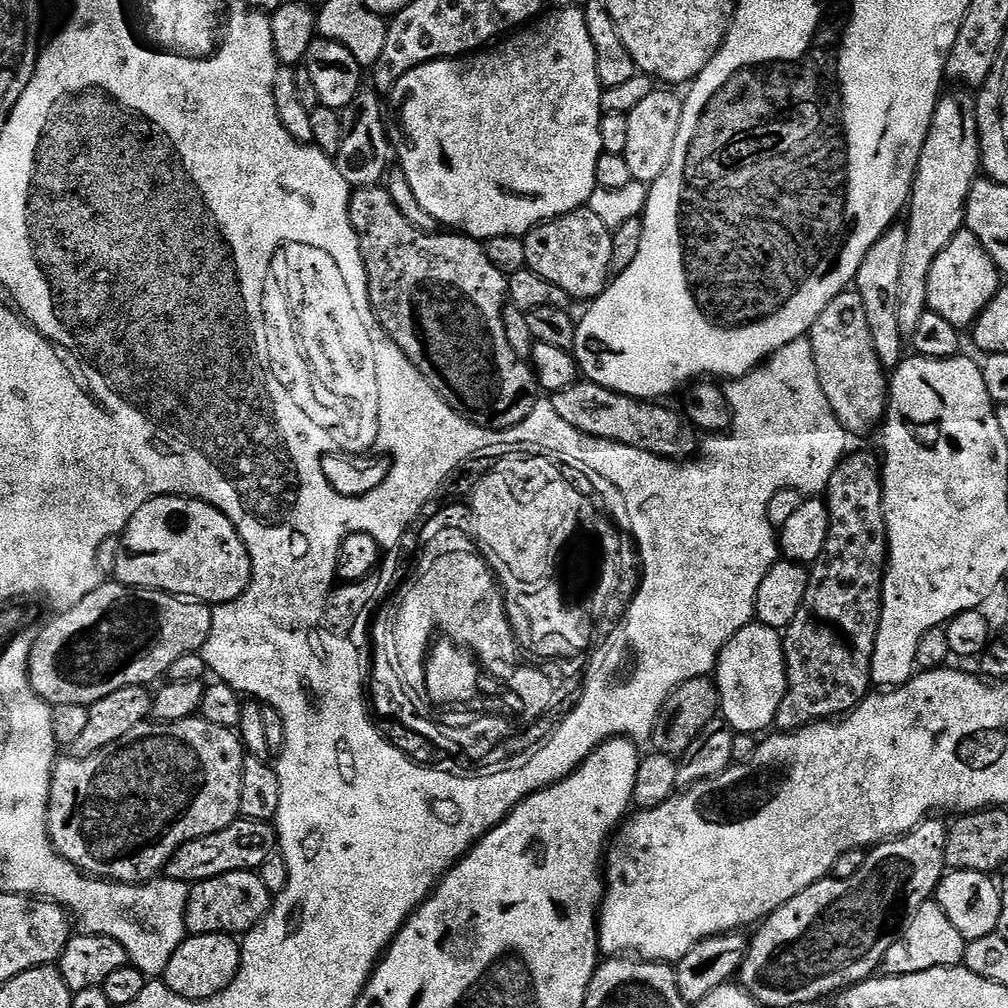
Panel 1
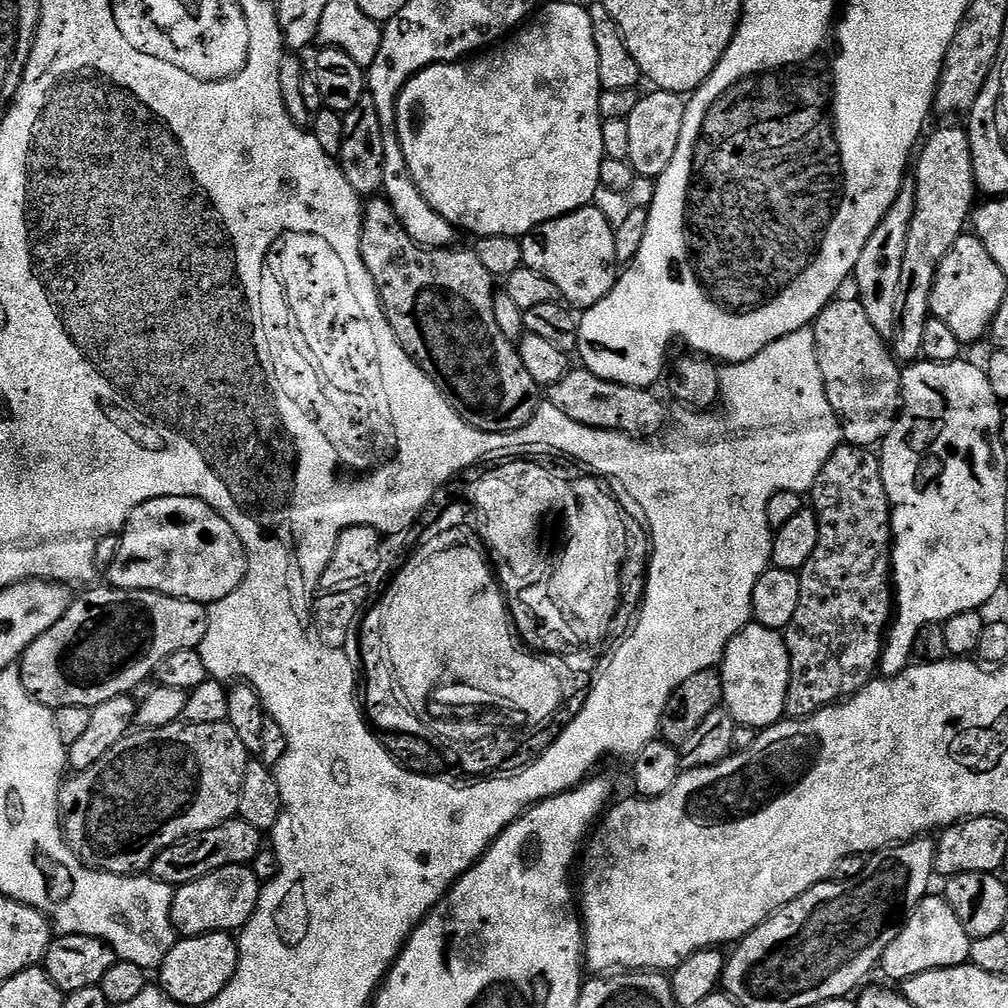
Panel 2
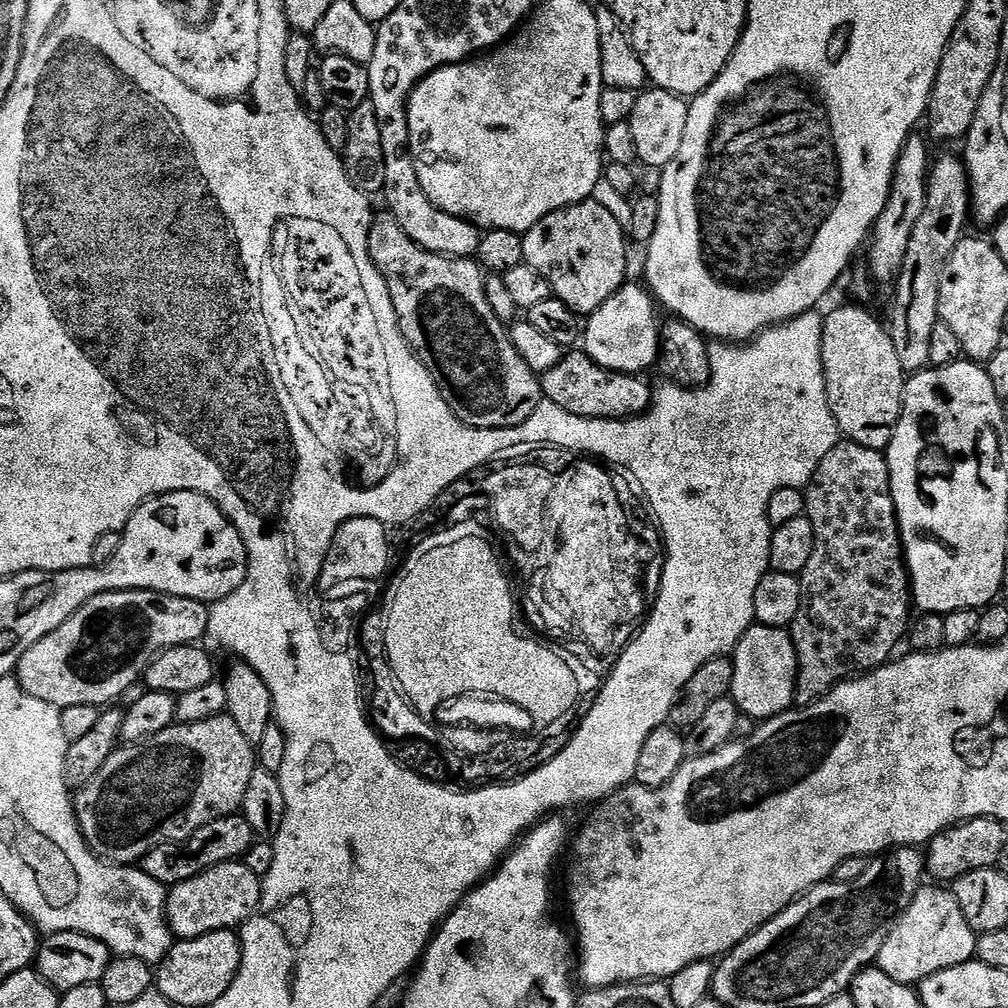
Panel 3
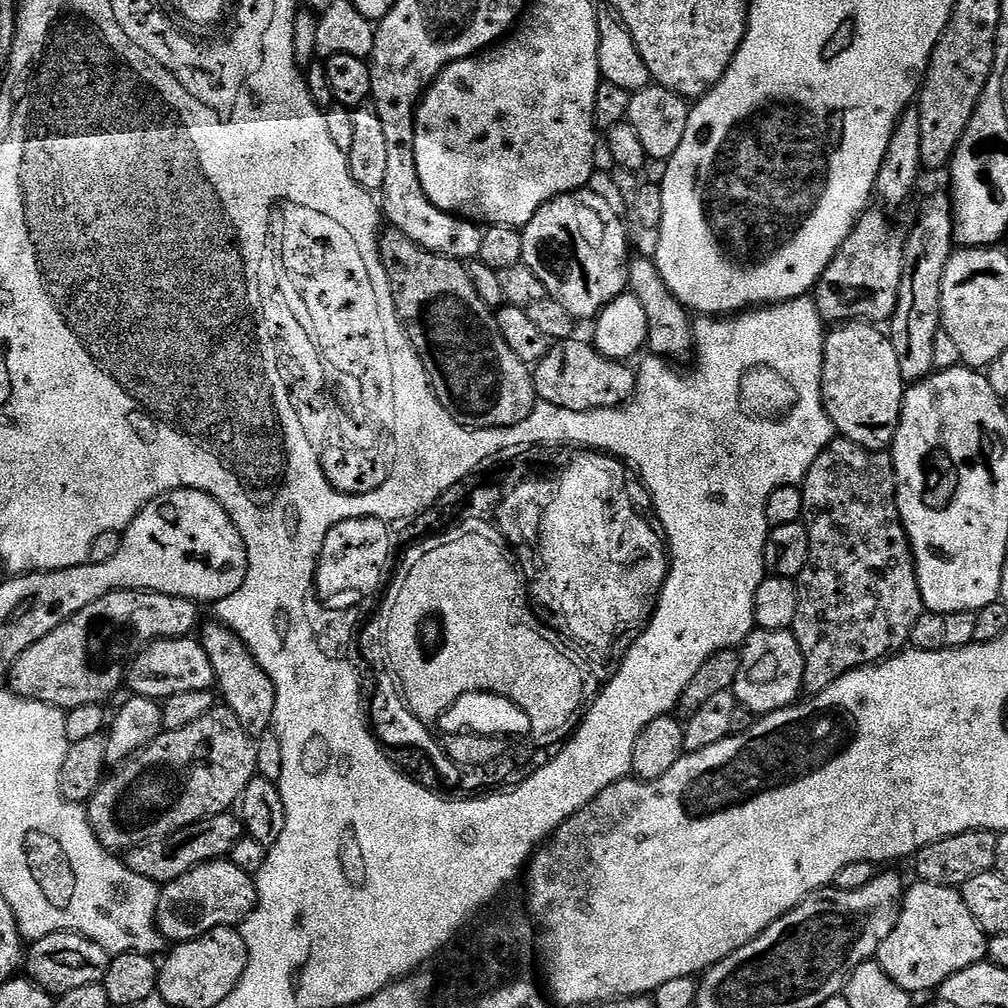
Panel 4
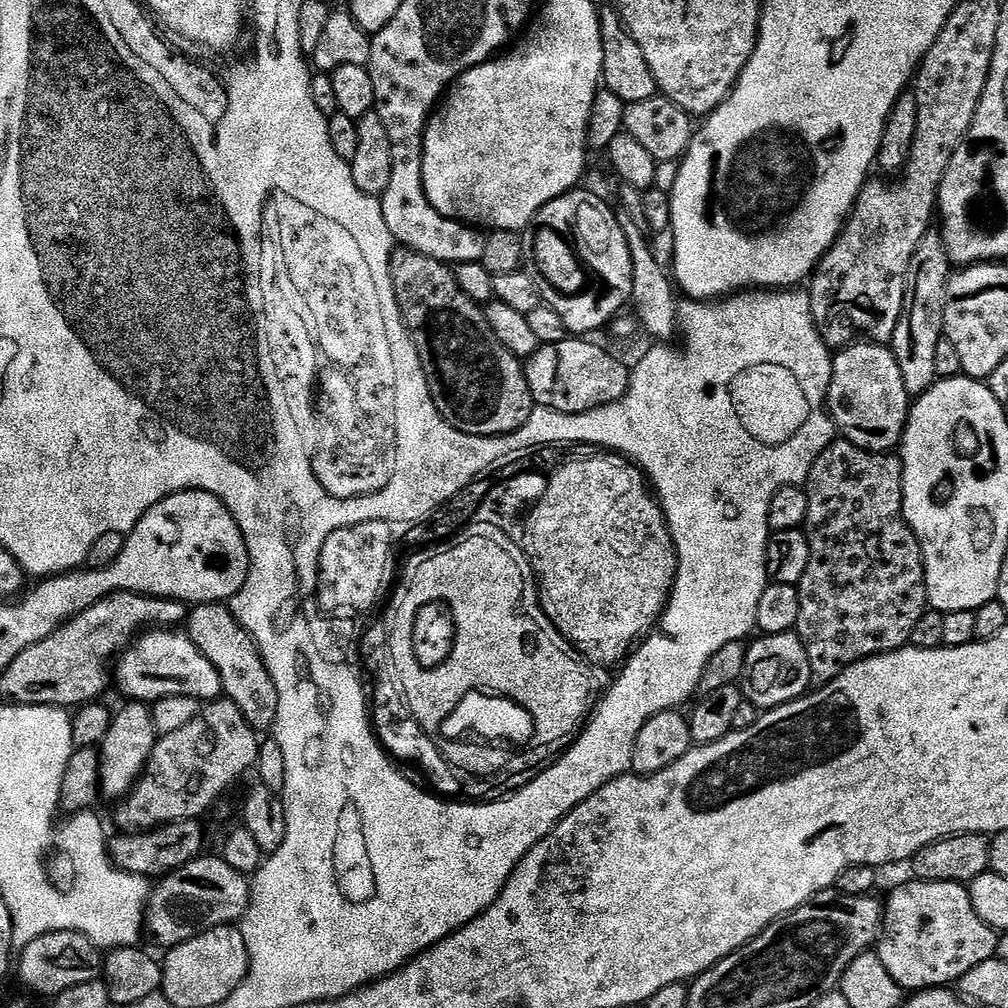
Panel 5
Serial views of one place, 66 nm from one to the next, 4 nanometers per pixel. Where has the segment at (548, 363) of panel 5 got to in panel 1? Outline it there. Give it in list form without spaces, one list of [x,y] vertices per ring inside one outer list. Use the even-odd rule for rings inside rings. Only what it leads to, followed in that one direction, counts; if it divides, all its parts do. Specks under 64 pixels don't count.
[[[587,378],[572,384],[566,390],[555,393],[551,401],[558,418],[570,422],[574,430],[582,430],[582,434],[634,446],[638,450],[646,450],[655,456],[692,458],[697,455],[697,429],[688,423],[687,416],[679,411],[676,413],[663,408],[663,403],[635,400],[632,396],[615,392],[601,384],[594,384]]]

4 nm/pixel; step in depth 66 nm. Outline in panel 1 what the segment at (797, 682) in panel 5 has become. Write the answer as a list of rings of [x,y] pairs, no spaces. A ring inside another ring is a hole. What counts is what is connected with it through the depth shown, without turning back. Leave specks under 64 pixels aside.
[[[759,622],[750,623],[742,630],[738,630],[734,638],[726,642],[726,646],[720,652],[720,657],[716,659],[714,679],[720,695],[719,715],[732,727],[733,733],[767,733],[769,731],[767,728],[771,729],[775,725],[778,706],[782,706],[782,698],[788,693],[784,642],[781,633]]]

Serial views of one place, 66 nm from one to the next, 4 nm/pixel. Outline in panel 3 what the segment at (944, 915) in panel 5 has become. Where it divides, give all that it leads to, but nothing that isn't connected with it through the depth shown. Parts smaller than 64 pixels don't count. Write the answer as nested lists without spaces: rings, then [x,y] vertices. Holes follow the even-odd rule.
[[[921,887],[914,902],[910,902],[908,909],[900,913],[900,919],[875,958],[875,967],[890,974],[894,982],[919,986],[926,978],[967,964],[975,957],[978,933],[966,922],[962,906],[958,906],[947,887],[932,887],[936,888]]]

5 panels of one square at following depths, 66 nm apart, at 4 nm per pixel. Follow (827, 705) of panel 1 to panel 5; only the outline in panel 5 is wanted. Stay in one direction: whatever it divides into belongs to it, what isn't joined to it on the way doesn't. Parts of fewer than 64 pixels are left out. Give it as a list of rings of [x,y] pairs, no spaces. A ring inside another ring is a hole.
[[[837,438],[832,441],[830,446],[826,446],[826,450],[822,450],[822,454],[818,454],[818,462],[814,462],[806,481],[806,491],[808,493],[808,509],[803,531],[807,532],[810,542],[810,562],[806,565],[806,574],[802,574],[798,585],[800,609],[794,631],[799,636],[802,646],[806,646],[813,681],[817,685],[823,686],[834,678],[838,678],[838,674],[842,674],[842,670],[846,670],[852,664],[857,664],[859,660],[865,660],[868,656],[880,656],[883,652],[897,652],[900,648],[905,647],[911,641],[914,625],[918,623],[918,618],[922,618],[922,614],[929,611],[930,605],[924,585],[924,559],[920,543],[904,517],[904,463],[900,461],[899,455],[886,452],[867,452],[851,444],[849,440]]]

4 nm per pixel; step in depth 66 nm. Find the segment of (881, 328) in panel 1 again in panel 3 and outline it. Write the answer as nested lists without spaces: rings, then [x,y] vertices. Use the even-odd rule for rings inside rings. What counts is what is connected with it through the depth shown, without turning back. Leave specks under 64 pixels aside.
[[[913,134],[902,146],[894,170],[890,194],[886,198],[886,206],[870,233],[870,243],[866,248],[869,268],[867,271],[875,283],[877,280],[880,284],[895,285],[896,279],[900,277],[902,262],[906,258],[906,246],[910,246],[910,234],[914,234],[914,226],[918,226],[918,218],[922,218],[922,210],[926,210],[930,155],[928,156],[929,141],[925,140],[920,137],[920,134]]]

